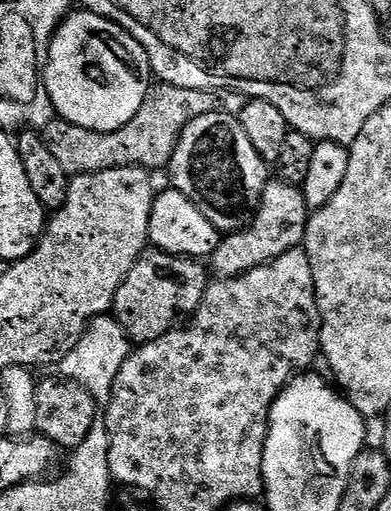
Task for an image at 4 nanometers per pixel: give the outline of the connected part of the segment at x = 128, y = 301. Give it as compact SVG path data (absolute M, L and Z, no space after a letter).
M147 248L136 260L132 272L128 272L124 284L120 284L112 316L122 325L131 343L156 340L175 329L177 318L185 319L197 312L208 285L206 274L207 267L199 259L181 258L163 250Z

